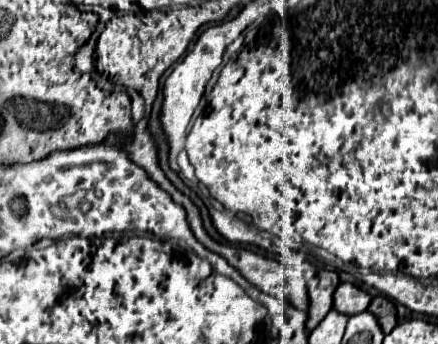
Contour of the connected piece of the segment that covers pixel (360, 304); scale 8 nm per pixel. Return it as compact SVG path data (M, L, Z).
M341 283L333 297L333 307L345 315L363 313L369 307L369 303L371 303L371 295L355 287L353 283Z

